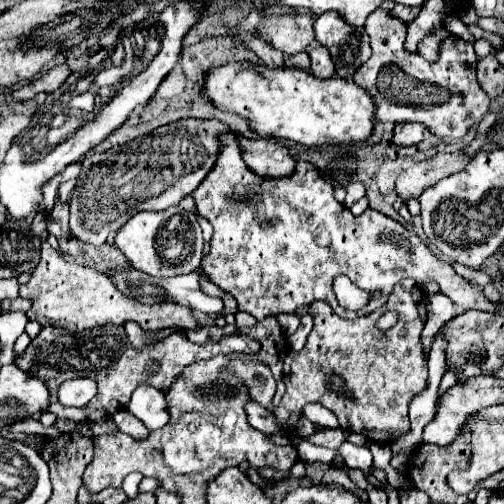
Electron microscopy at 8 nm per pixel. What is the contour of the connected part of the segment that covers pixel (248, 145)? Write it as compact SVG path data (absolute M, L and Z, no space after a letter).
M241 136L243 158L251 170L261 176L289 176L297 164L289 148L273 140L247 140Z

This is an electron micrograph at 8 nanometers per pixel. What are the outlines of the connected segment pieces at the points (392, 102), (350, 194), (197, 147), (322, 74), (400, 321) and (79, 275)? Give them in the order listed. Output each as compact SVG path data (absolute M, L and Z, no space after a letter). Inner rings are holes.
M375 10L365 22L370 37L371 58L355 70L353 82L367 90L375 100L375 118L381 122L421 122L439 138L459 140L481 122L489 112L491 98L479 88L475 66L477 54L471 42L459 36L447 36L439 44L439 60L429 62L419 52L405 48L407 22L391 16L387 10Z
M361 182L349 184L345 190L347 190L347 198L345 198L345 206L347 206L347 208L349 208L353 202L357 202L359 198L363 198L363 196L365 196L365 192L367 192L367 190L365 190L365 186L363 186Z
M177 120L129 144L101 154L89 152L87 158L83 158L83 170L71 196L71 234L87 244L101 246L135 212L177 206L213 168L219 150L215 136L221 132L231 130L217 120ZM187 158L191 160L189 168L185 166Z
M315 46L309 50L311 56L311 74L317 78L331 78L335 76L335 64L331 60L331 54L323 46Z
M413 280L395 284L389 302L363 318L345 320L337 316L329 304L315 302L307 310L315 324L301 352L290 352L283 365L283 381L287 392L281 408L275 408L277 422L293 424L309 402L321 402L329 408L341 428L363 434L373 442L391 442L403 436L409 428L409 402L427 386L427 364L423 360L421 330L427 320L425 296ZM387 312L397 312L397 324L391 330L379 330L377 320ZM339 374L349 384L347 394L332 391L329 376Z
M47 242L41 246L41 262L37 264L31 280L19 288L19 296L29 298L33 302L31 310L27 312L29 320L37 320L41 326L61 322L61 328L71 332L83 332L93 326L105 324L123 324L125 320L135 320L145 330L163 330L163 328L179 328L179 330L193 330L199 326L193 308L177 306L177 304L141 304L129 296L123 296L111 280L93 270L83 268L77 264L65 262Z

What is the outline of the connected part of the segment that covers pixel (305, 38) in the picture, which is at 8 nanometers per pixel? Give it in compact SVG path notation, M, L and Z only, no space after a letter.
M307 14L269 16L257 26L257 32L275 48L287 54L303 52L315 40L313 16Z

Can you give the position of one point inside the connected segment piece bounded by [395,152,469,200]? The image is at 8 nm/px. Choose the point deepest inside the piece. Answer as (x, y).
(412, 182)

